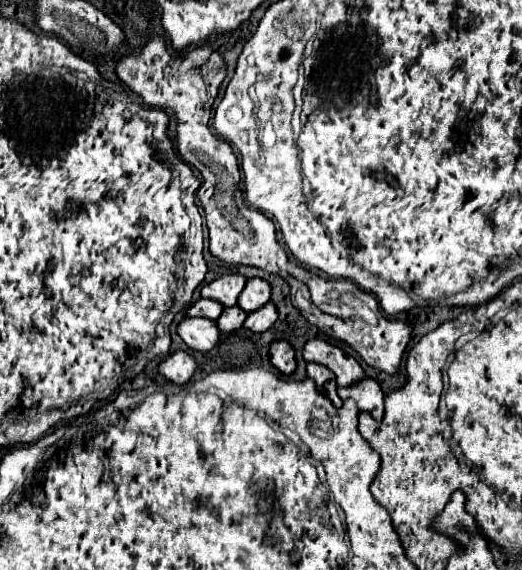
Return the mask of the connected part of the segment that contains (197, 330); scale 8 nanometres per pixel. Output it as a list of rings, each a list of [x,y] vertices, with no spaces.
[[[204,317],[180,321],[178,335],[188,345],[188,349],[200,351],[200,353],[208,353],[220,339],[220,331],[216,329],[216,321],[208,321]]]

